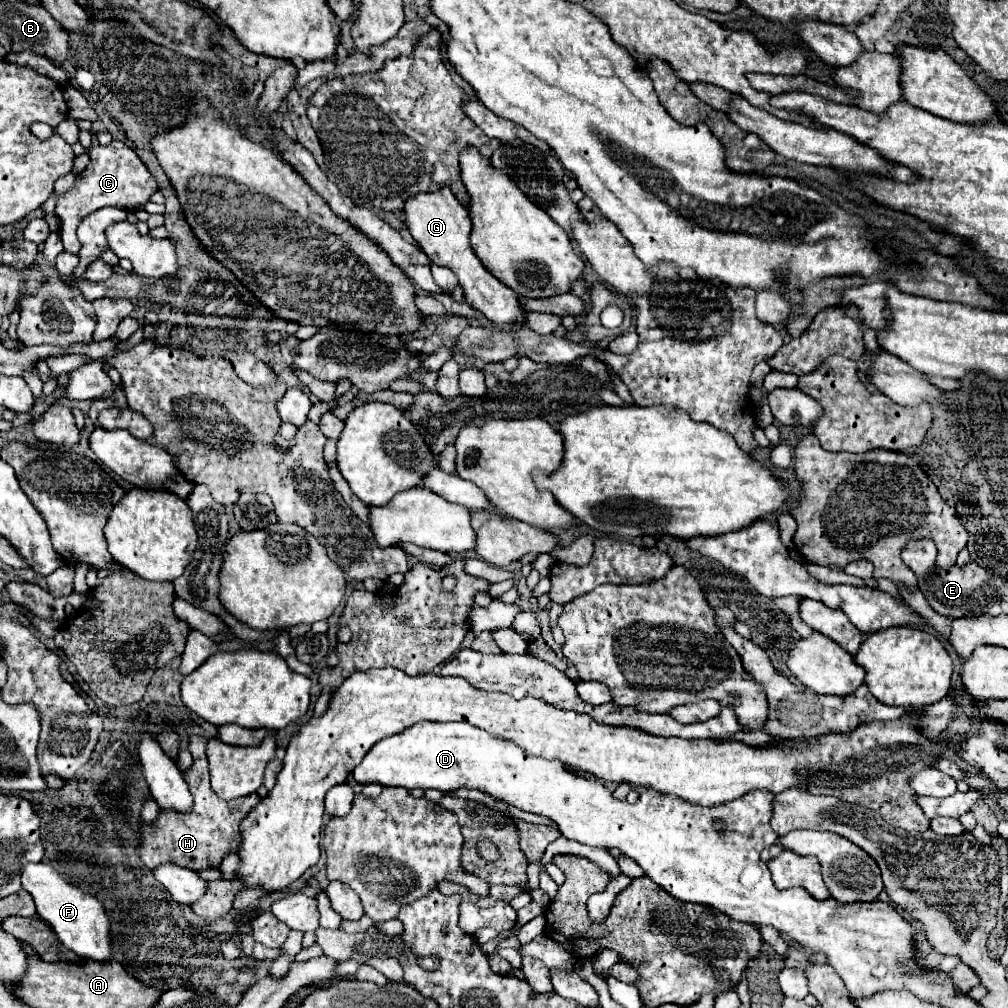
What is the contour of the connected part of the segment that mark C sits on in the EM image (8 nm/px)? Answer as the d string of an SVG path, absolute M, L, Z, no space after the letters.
M114 140L108 146L98 144L98 146L92 146L88 154L90 154L88 168L76 178L74 186L64 196L56 198L56 214L60 218L60 236L62 236L66 252L74 252L74 254L78 254L82 248L76 234L82 218L106 206L114 206L122 210L142 208L146 202L150 202L150 196L160 190L156 178L150 174L146 164L124 142Z

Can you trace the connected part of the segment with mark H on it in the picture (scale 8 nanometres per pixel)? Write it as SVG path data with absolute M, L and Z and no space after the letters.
M190 736L190 754L194 756L194 766L184 774L190 786L190 792L194 794L194 808L192 814L180 814L180 812L160 812L158 820L154 824L144 824L142 828L142 850L140 856L146 864L146 868L154 870L162 864L176 864L192 870L208 870L218 868L226 854L238 852L240 846L232 844L234 840L240 840L240 822L242 816L248 814L246 804L240 802L224 802L220 800L212 788L208 778L208 762L206 762L206 738L204 736Z

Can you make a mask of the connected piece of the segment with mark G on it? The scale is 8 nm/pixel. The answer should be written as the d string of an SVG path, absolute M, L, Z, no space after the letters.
M446 186L438 192L424 192L410 198L404 206L404 212L406 226L414 240L420 244L422 252L430 258L432 264L446 266L458 276L460 288L464 290L464 300L480 314L484 314L484 318L488 318L494 324L496 332L528 328L528 312L520 304L518 294L504 282L500 282L496 276L492 276L492 272L484 268L484 264L472 250L472 220L468 216L468 210L456 200L456 196Z

